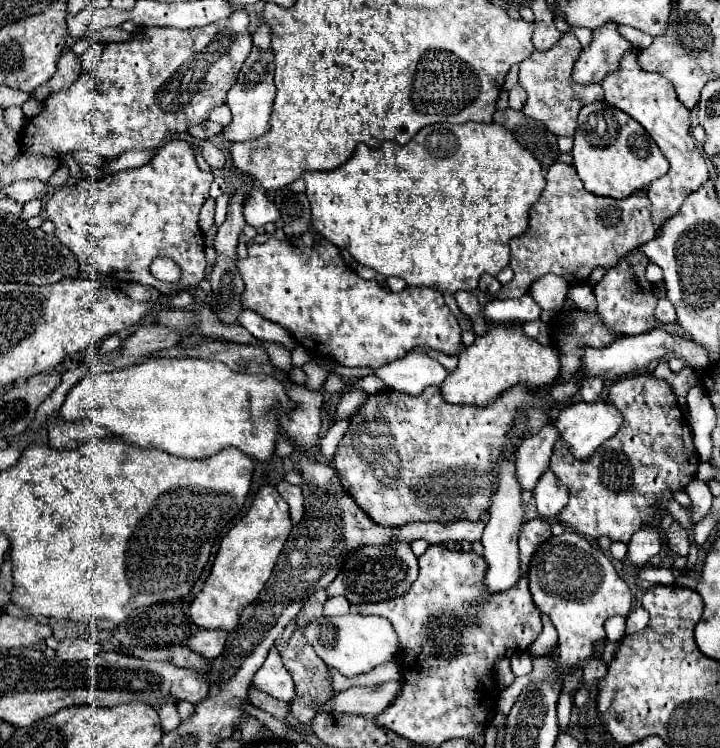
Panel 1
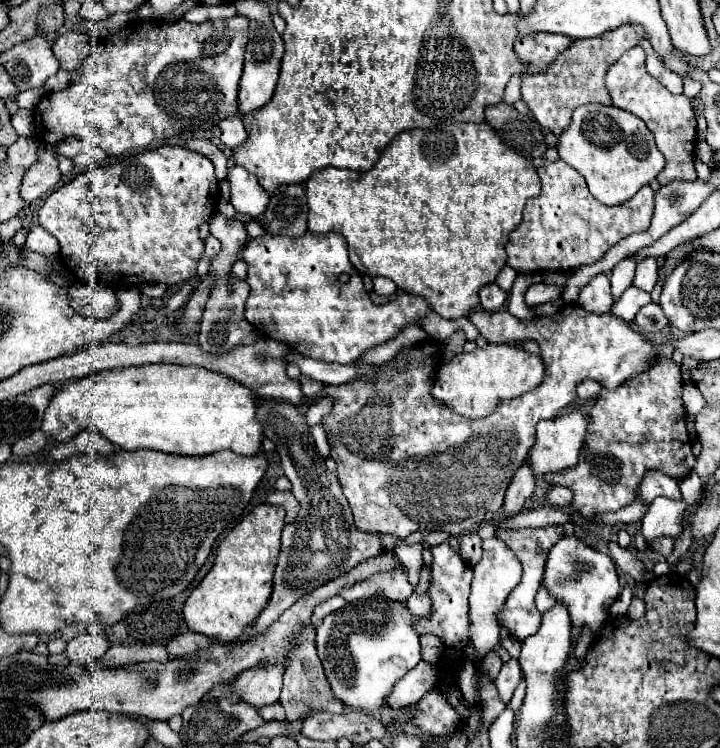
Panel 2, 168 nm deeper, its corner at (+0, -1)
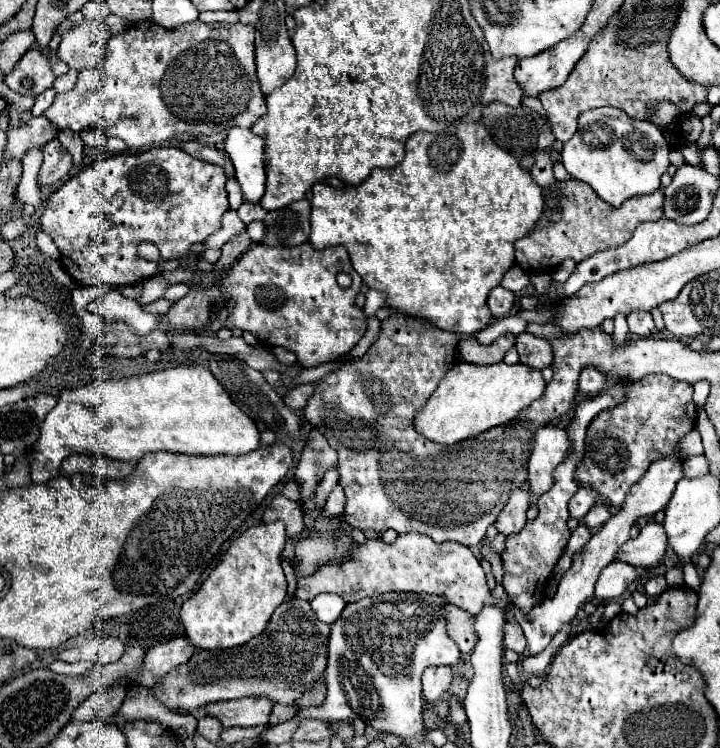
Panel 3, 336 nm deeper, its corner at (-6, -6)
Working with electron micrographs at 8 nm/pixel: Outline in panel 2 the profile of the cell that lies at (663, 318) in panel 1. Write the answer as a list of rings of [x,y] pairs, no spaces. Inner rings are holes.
[[[654,302],[642,306],[634,318],[636,326],[644,332],[644,334],[654,334],[654,332],[660,332],[668,326],[668,318],[664,316],[662,308]]]

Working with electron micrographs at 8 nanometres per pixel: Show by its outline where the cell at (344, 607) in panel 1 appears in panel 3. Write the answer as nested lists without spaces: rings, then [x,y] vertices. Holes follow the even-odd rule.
[[[322,593],[322,595],[316,595],[312,601],[312,611],[316,613],[316,617],[324,623],[334,623],[338,619],[338,615],[342,613],[342,609],[346,607],[344,599],[340,595],[334,595],[334,593]]]

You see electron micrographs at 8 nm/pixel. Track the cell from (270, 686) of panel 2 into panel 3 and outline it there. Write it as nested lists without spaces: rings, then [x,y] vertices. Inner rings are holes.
[[[242,697],[224,703],[208,703],[204,709],[208,715],[216,717],[222,727],[254,727],[268,725],[272,703],[268,699]]]

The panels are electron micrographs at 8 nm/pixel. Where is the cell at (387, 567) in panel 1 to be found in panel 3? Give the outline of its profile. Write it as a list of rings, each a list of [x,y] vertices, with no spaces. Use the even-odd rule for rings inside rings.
[[[292,599],[274,611],[264,633],[242,647],[224,651],[196,651],[186,665],[172,669],[162,679],[162,687],[152,689],[152,693],[168,709],[186,711],[194,711],[206,703],[250,695],[268,697],[278,705],[296,705],[316,681],[324,681],[328,663],[328,637],[330,627],[316,619],[310,603]]]

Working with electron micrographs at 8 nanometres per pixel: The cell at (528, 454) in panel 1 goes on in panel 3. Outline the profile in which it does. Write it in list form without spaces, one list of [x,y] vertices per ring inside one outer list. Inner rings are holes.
[[[516,489],[510,495],[506,507],[502,509],[502,513],[498,515],[498,519],[494,523],[498,533],[508,537],[508,535],[522,531],[522,527],[526,525],[526,511],[528,511],[528,505],[530,505],[528,499],[530,499],[530,493],[524,491],[524,489]]]

